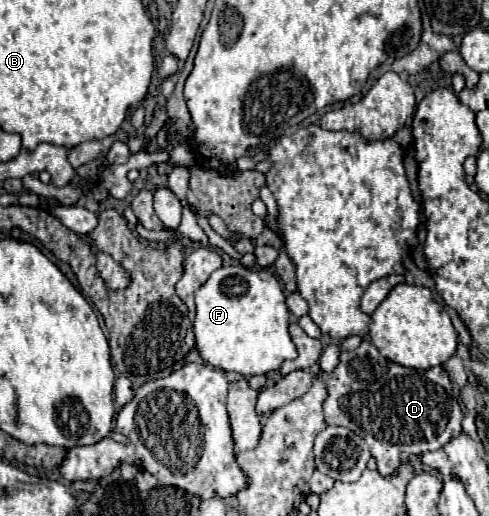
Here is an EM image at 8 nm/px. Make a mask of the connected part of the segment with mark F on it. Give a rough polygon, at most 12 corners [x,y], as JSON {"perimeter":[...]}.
{"perimeter":[[226,265],[194,293],[200,357],[244,377],[296,359],[286,295]]}

